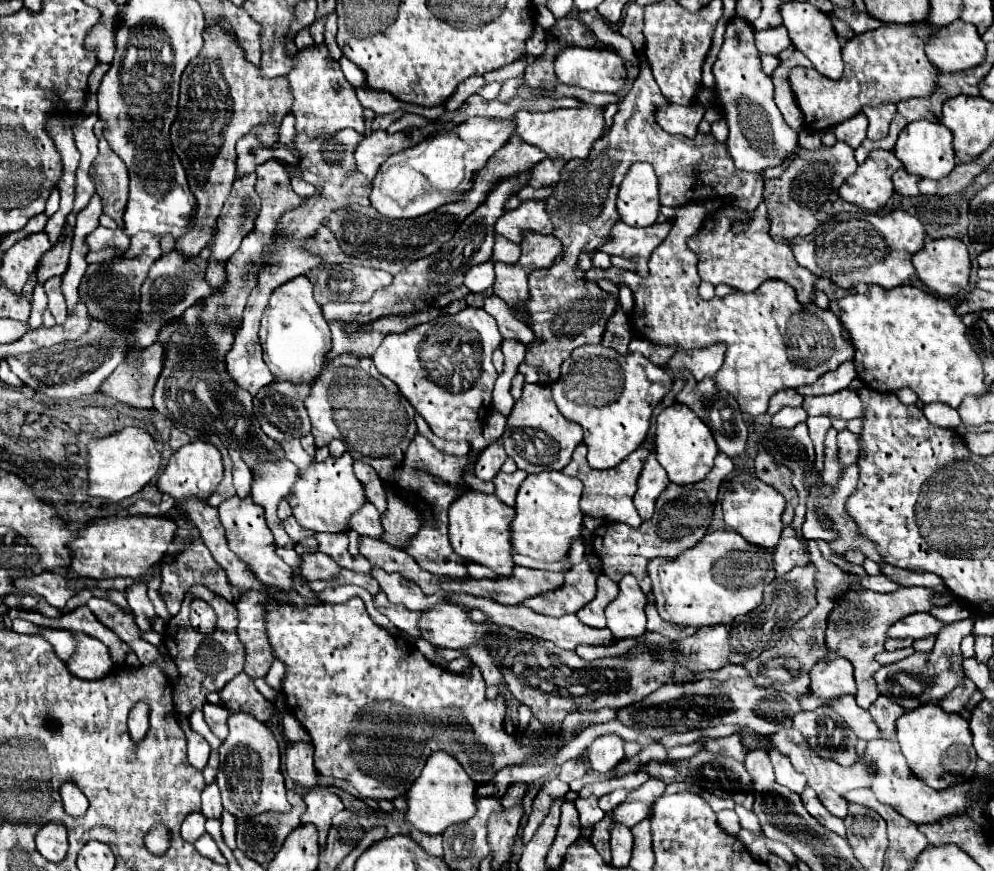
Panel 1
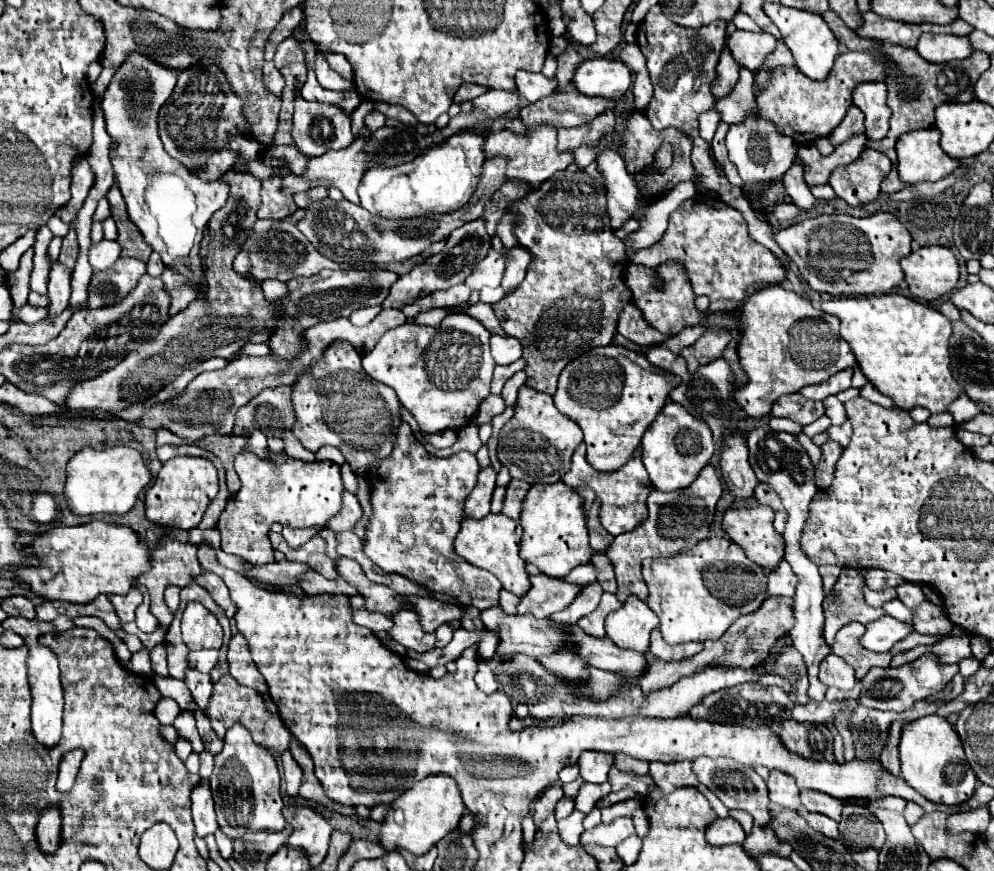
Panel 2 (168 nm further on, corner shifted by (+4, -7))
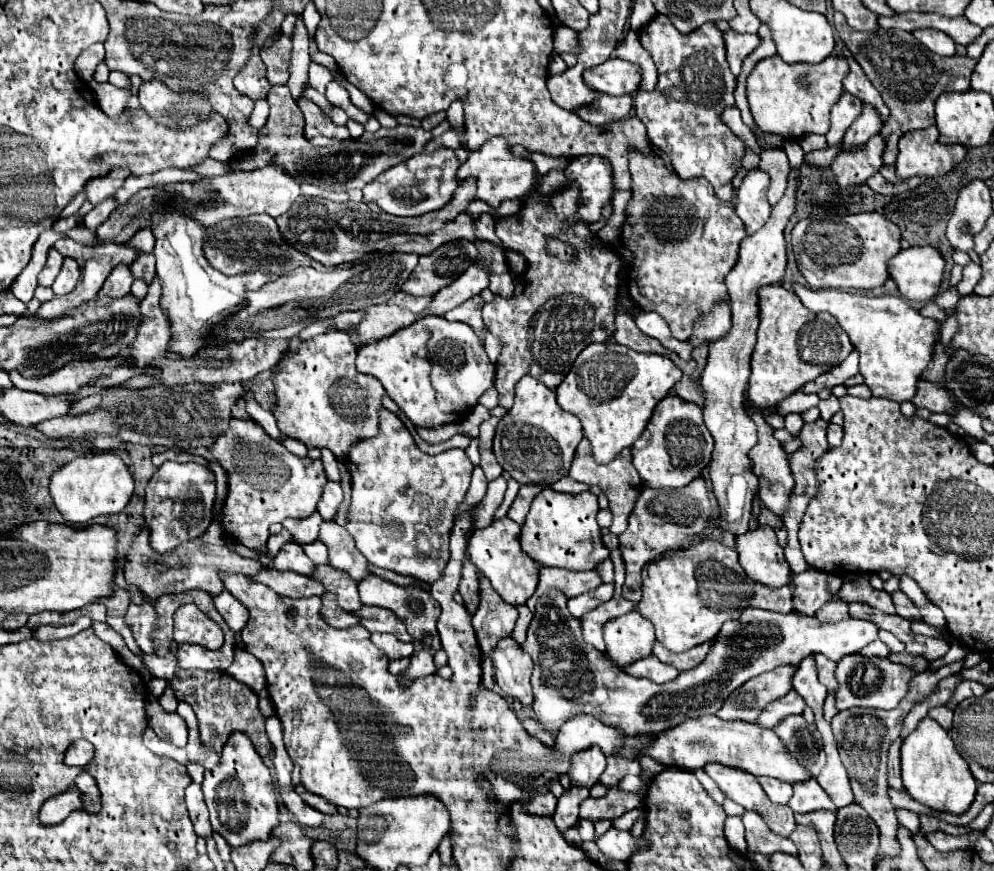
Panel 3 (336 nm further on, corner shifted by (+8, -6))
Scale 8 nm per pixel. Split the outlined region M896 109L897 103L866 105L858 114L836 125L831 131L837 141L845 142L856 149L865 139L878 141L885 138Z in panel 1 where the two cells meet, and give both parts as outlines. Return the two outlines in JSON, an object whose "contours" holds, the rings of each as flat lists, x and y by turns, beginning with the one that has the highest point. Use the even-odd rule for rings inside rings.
{"contours":[[[884,103,878,106,866,105,861,108,869,121,867,139,878,141,886,137,896,109,897,103]],[[860,111,858,114,852,116,849,120,844,120,831,129,834,133,837,141,845,142,845,144,850,145,852,148,856,149,862,141,867,139,867,129,869,121,864,115,864,112]]]}

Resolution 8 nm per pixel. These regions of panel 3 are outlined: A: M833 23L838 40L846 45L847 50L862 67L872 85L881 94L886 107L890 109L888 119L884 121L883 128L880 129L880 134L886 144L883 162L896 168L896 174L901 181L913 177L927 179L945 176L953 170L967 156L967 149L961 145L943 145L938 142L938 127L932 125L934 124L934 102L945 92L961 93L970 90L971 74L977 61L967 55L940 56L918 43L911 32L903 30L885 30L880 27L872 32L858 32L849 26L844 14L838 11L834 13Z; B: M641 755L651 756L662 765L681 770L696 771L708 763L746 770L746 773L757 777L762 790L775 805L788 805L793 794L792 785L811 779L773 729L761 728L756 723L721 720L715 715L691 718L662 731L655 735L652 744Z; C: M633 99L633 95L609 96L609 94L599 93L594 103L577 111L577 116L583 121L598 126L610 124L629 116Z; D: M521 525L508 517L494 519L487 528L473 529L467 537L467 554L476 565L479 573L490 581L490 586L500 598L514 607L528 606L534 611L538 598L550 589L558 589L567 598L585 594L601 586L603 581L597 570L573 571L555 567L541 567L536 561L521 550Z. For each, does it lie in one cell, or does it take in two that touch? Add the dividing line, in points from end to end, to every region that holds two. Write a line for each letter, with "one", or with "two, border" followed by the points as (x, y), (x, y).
A: two, border (932, 125), (906, 131), (899, 138), (898, 151), (893, 165)
B: two, border (757, 777), (772, 776), (778, 780), (787, 781), (791, 785)
C: one
D: two, border (540, 566), (538, 568), (537, 585), (526, 601), (526, 604)

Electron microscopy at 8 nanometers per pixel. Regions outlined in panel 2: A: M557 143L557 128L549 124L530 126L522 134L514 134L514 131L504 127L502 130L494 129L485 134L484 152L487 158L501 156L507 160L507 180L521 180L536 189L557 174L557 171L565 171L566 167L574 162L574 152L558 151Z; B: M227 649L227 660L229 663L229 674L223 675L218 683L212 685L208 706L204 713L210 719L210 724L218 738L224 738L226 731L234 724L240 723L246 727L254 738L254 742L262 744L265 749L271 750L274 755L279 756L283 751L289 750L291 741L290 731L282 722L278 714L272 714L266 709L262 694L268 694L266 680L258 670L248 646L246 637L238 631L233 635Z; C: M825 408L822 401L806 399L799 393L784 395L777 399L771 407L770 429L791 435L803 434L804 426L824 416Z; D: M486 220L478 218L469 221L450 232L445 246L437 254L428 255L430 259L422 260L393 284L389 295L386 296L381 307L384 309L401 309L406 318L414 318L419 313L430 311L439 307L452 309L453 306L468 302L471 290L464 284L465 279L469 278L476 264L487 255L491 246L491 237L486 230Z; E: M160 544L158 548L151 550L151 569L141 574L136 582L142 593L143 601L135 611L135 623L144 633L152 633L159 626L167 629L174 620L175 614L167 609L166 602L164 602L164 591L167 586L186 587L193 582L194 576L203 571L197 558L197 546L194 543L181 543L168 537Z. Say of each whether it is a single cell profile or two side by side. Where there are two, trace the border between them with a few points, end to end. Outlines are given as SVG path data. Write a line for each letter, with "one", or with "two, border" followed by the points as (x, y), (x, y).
A: one
B: two, border (229, 674), (241, 684), (253, 688), (261, 694)
C: two, border (772, 417), (791, 418), (803, 426)
D: two, border (463, 283), (434, 290), (407, 303), (402, 309)
E: two, border (138, 586), (141, 585), (147, 591), (150, 601), (149, 612), (159, 625)

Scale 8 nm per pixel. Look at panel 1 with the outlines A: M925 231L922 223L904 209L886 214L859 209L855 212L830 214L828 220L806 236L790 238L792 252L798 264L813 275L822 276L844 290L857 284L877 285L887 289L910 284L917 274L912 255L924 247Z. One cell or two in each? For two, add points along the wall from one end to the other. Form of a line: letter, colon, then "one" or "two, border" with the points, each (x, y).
A: one

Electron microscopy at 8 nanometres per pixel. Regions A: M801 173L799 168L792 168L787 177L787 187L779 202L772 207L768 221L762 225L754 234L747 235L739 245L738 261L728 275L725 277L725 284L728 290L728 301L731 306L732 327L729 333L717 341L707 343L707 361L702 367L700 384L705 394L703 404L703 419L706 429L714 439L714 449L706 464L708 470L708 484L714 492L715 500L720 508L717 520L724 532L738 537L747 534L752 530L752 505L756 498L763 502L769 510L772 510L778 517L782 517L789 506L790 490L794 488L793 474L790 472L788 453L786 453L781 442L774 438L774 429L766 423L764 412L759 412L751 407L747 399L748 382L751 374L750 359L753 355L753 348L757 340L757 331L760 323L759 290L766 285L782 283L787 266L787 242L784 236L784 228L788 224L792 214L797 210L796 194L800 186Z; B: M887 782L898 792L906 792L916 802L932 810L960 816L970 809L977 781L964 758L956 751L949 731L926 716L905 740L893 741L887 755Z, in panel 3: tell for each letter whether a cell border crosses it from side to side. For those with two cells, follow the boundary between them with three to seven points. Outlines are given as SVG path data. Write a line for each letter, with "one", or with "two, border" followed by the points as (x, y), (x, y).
A: two, border (746, 398), (744, 405), (756, 430), (756, 442), (748, 456), (758, 482), (757, 497)
B: two, border (904, 740), (900, 745), (900, 777), (905, 790)

